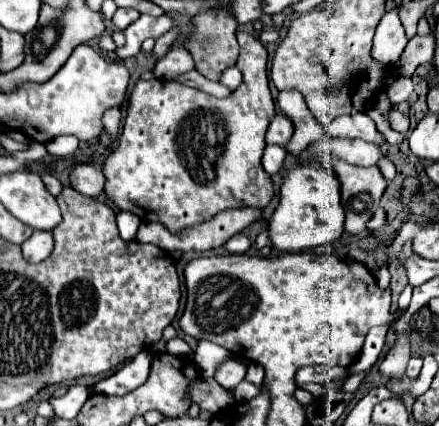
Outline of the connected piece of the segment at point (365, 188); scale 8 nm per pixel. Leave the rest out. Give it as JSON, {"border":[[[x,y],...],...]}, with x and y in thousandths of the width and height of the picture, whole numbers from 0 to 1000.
{"border":[[[749,369],[749,387],[777,425],[777,477],[790,505],[786,542],[795,552],[818,552],[827,538],[836,538],[836,519],[863,486],[882,425],[859,392],[831,397],[763,369]]]}

